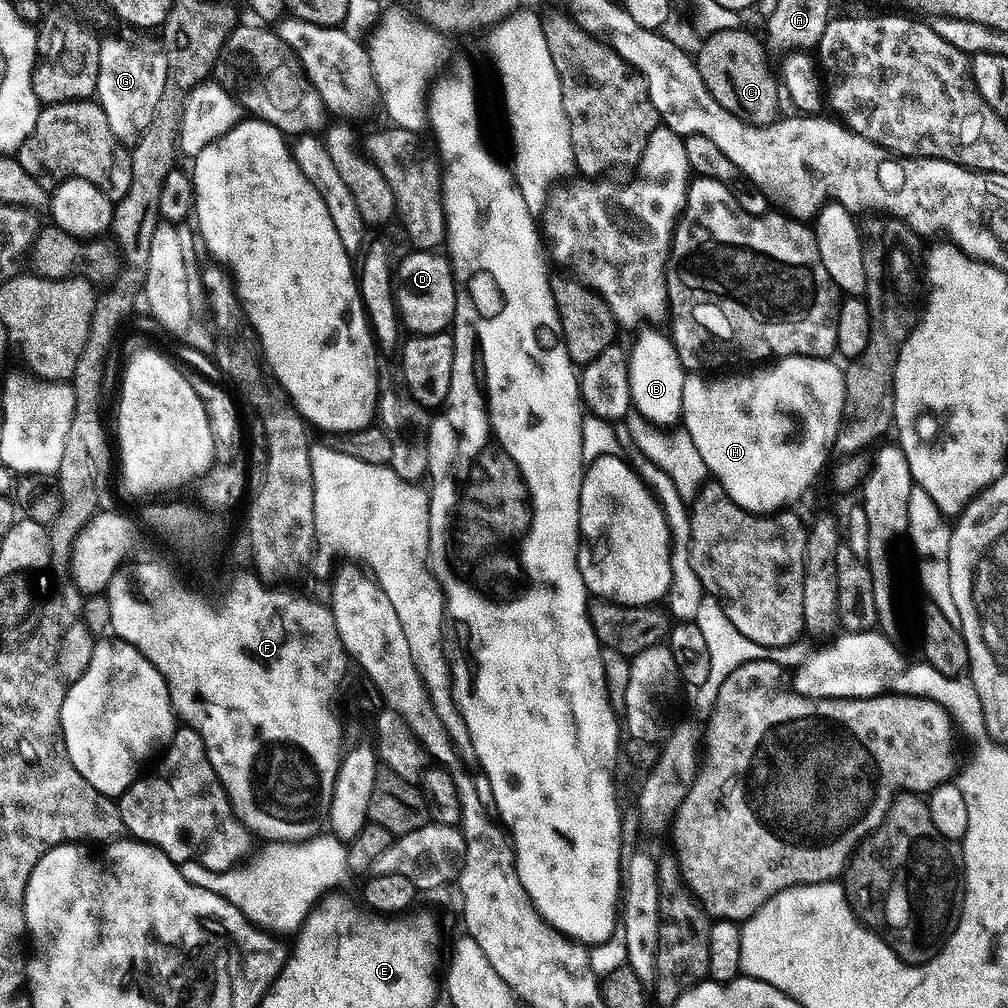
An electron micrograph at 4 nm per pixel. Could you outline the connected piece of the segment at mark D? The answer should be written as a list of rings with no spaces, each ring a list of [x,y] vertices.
[[[412,250],[412,253],[401,264],[399,261],[395,265],[394,291],[396,293],[397,313],[403,327],[409,333],[421,336],[422,334],[446,332],[451,329],[452,320],[456,317],[456,277],[453,275],[452,265],[447,255],[436,250]]]

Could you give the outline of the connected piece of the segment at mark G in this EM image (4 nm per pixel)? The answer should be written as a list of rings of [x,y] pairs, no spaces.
[[[120,36],[101,39],[100,61],[98,62],[98,86],[95,99],[110,122],[117,140],[135,142],[150,126],[158,98],[166,86],[168,53],[165,45],[156,40],[123,40]]]

